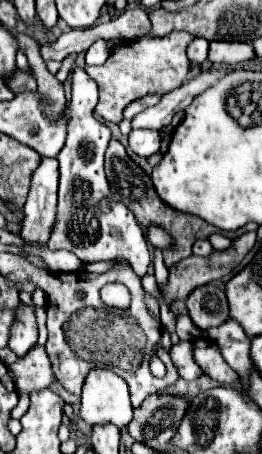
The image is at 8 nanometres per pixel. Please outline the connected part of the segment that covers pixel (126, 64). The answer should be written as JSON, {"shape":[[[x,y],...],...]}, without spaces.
{"shape":[[[171,32],[163,38],[139,38],[137,42],[125,44],[113,54],[109,54],[103,66],[85,66],[85,72],[97,82],[99,86],[99,104],[95,112],[113,124],[123,120],[123,110],[133,100],[147,96],[147,94],[167,94],[173,88],[179,88],[189,72],[189,58],[185,48],[193,36],[185,32]]]}

